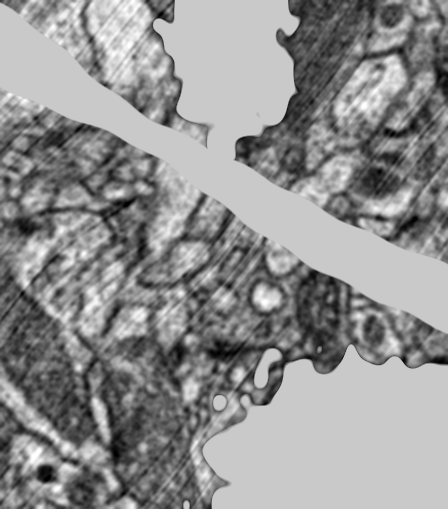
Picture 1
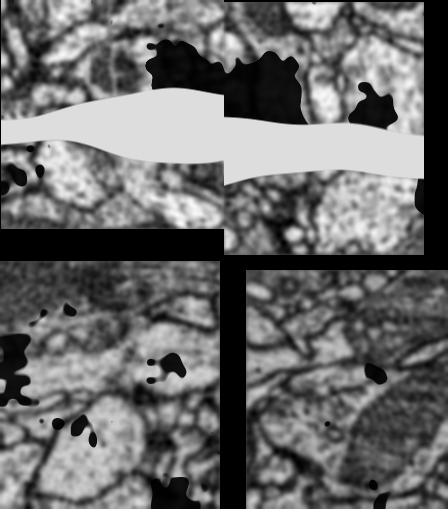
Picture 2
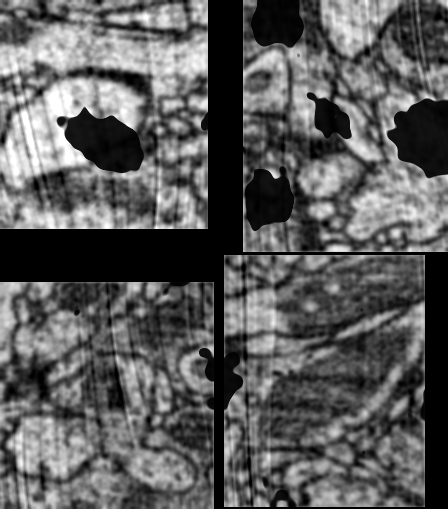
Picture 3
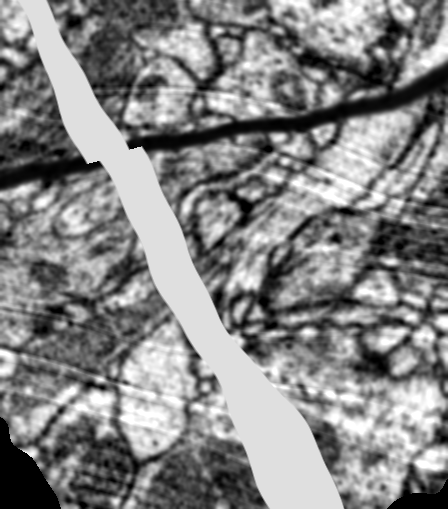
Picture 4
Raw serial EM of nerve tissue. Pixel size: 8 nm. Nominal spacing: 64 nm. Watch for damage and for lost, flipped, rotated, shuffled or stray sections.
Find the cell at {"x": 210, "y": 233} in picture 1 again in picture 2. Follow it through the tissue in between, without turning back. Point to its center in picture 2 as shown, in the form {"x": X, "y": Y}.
{"x": 196, "y": 309}

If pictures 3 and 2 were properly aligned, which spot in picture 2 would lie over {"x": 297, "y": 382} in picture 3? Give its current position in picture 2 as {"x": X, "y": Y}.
{"x": 377, "y": 416}

